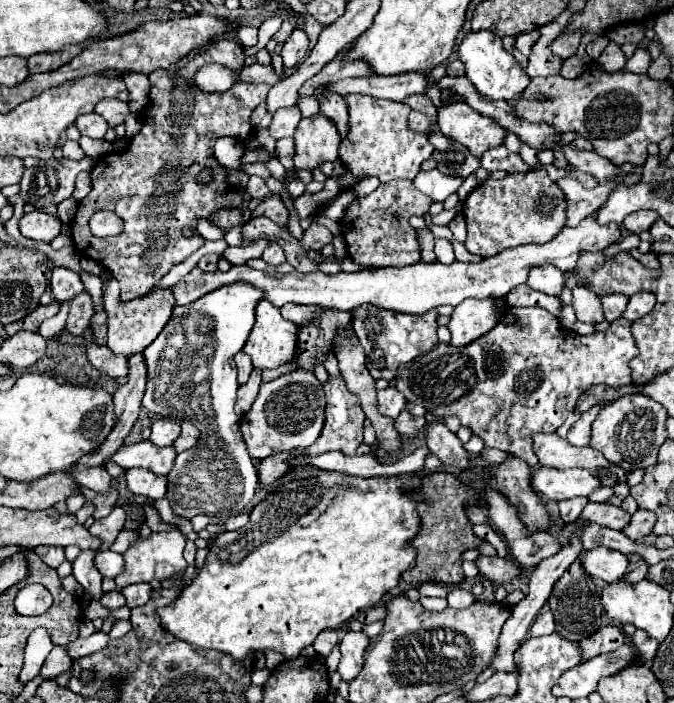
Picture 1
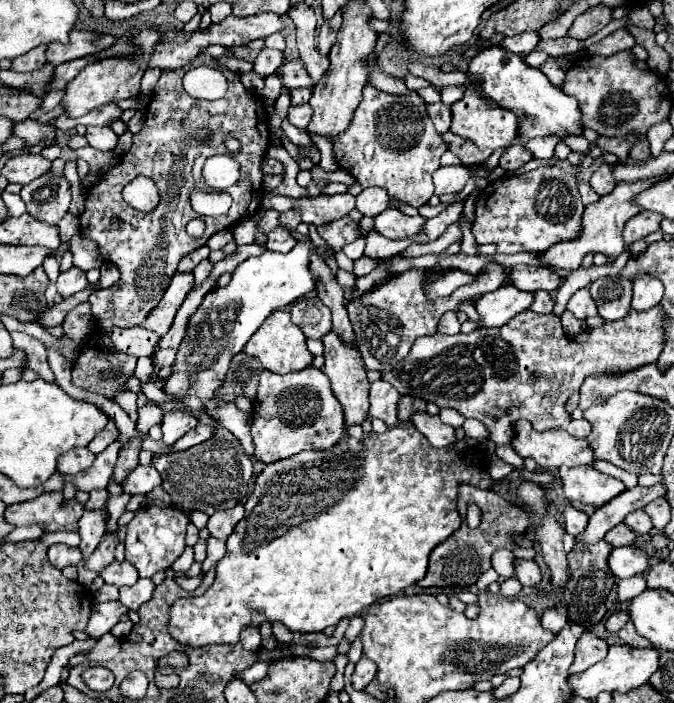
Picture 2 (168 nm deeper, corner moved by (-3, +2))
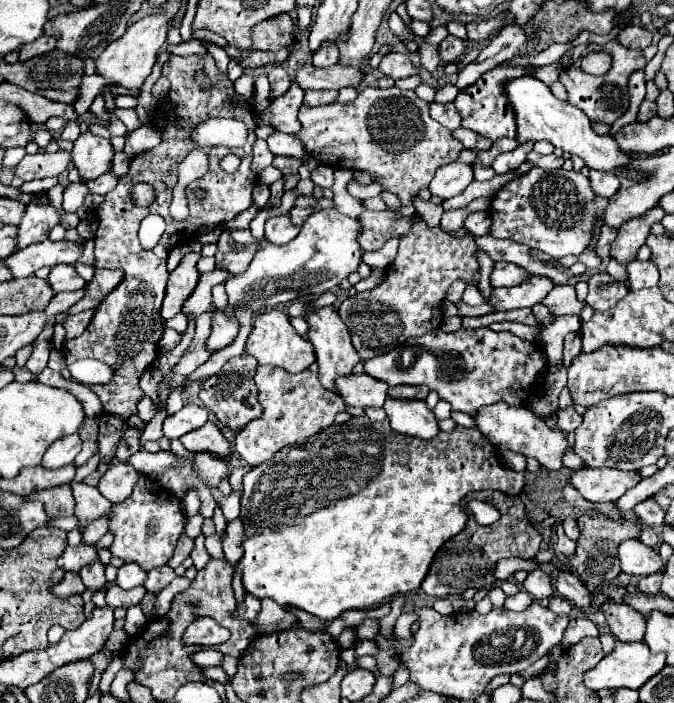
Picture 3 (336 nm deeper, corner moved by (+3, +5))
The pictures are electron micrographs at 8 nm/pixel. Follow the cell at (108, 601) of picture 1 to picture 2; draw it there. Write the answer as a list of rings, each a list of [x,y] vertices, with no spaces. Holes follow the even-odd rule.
[[[119,600],[113,602],[103,602],[97,604],[93,608],[93,622],[87,624],[87,634],[95,640],[99,640],[105,632],[109,632],[121,618],[121,614],[125,614],[127,608],[123,608],[123,604],[119,604]]]

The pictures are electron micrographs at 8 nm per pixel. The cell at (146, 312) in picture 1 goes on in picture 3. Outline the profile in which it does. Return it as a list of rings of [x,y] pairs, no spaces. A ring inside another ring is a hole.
[[[189,253],[181,259],[177,269],[169,273],[167,295],[163,299],[163,309],[161,309],[163,319],[171,319],[173,315],[177,315],[181,311],[181,305],[185,305],[185,297],[193,293],[193,285],[197,285],[199,281],[199,271],[195,267],[199,259],[201,255]]]

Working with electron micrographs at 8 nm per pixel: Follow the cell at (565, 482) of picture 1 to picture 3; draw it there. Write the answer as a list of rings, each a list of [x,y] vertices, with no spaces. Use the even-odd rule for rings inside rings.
[[[579,469],[569,479],[583,499],[591,503],[615,503],[625,491],[633,489],[639,481],[639,473],[625,473],[619,469]]]

